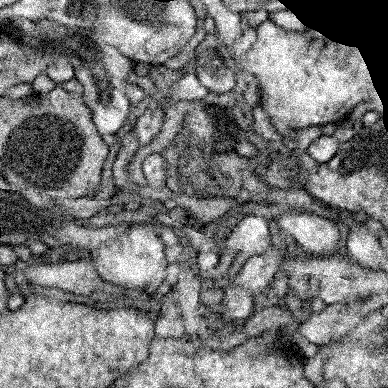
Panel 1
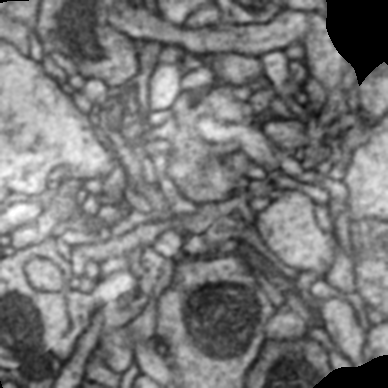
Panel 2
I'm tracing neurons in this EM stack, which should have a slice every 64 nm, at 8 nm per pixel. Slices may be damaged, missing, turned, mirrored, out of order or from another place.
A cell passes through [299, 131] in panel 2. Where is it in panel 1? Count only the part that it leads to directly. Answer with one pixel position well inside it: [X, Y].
[237, 306]

